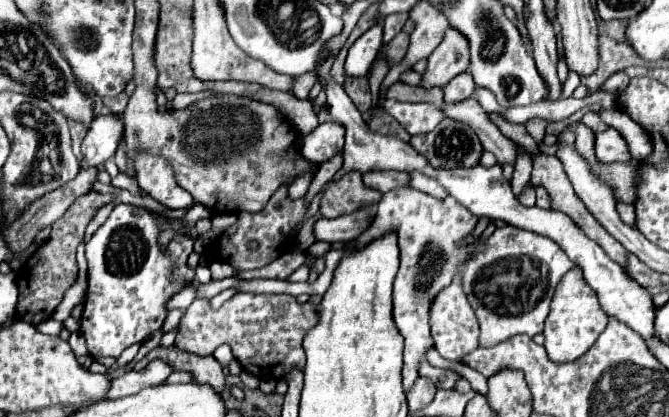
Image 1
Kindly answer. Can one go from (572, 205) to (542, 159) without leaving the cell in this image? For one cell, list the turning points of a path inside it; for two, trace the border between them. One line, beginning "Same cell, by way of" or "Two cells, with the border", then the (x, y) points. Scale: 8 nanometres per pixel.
Same cell, by way of (569, 195)

